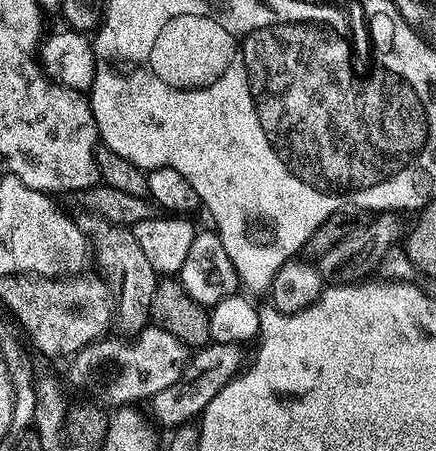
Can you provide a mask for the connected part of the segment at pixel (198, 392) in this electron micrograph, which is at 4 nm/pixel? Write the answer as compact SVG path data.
M210 343L198 348L192 354L183 375L179 375L179 379L171 383L171 387L159 391L159 395L152 397L152 416L158 422L161 420L163 424L169 425L168 427L184 425L200 418L207 403L211 403L211 399L215 399L215 395L219 395L219 391L223 391L223 387L227 387L227 383L231 383L231 379L241 372L247 361L247 353L245 357L243 350L241 345L231 343Z

